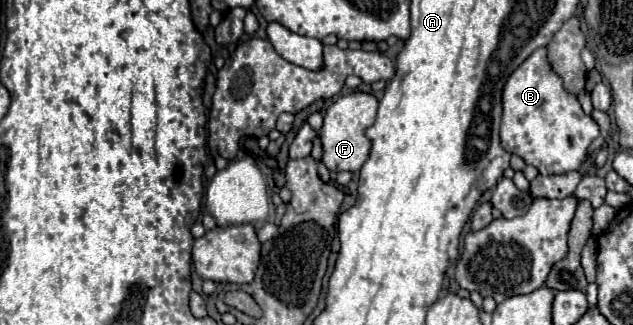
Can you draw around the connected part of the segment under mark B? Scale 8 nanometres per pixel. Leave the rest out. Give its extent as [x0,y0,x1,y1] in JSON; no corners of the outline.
[500,49,600,175]

